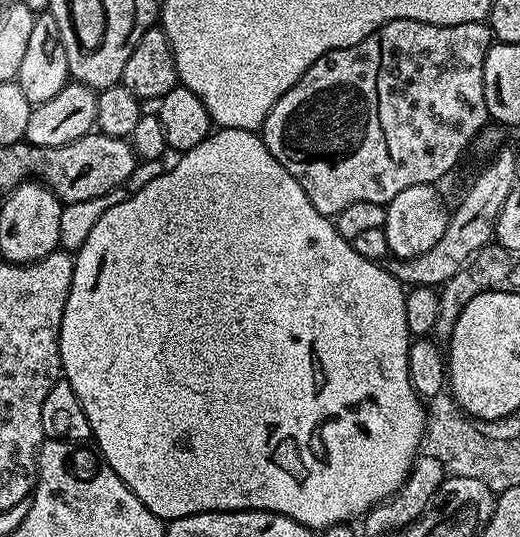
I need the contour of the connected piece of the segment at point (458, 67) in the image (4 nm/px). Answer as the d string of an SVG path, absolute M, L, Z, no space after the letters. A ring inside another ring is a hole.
M396 18L383 24L375 32L371 32L367 40L351 48L339 48L319 56L319 60L315 60L315 64L311 64L311 68L307 68L307 72L303 72L298 82L274 104L259 133L265 139L265 146L271 152L271 156L275 156L275 160L279 160L279 164L283 164L283 168L287 168L287 172L291 172L291 176L299 180L303 192L307 192L307 200L311 200L315 209L326 216L336 216L339 212L343 212L343 208L360 202L386 204L407 188L419 184L440 183L440 178L456 168L461 153L471 146L490 121L483 88L483 64L494 41L493 31L485 22L436 26L419 20Z

